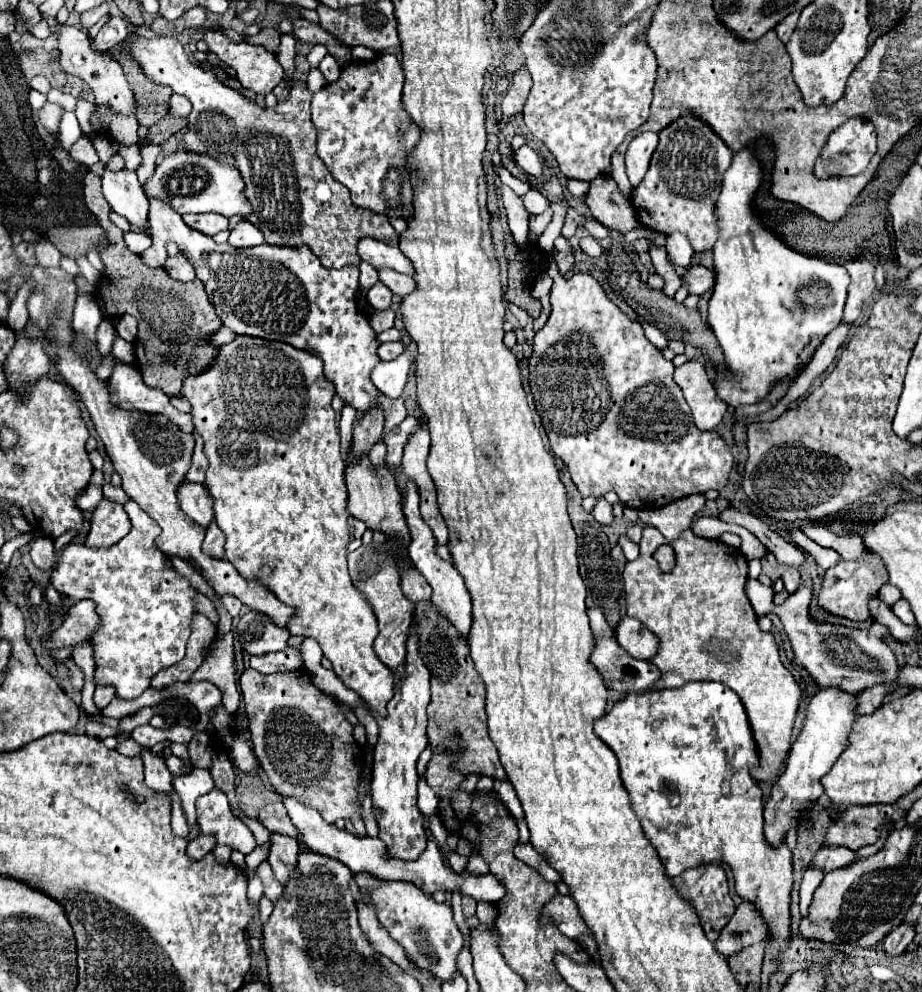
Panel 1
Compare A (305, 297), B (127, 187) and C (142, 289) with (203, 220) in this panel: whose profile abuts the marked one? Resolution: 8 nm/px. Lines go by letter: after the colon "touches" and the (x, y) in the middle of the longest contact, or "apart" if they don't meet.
A: touches (194, 229)
B: apart
C: apart

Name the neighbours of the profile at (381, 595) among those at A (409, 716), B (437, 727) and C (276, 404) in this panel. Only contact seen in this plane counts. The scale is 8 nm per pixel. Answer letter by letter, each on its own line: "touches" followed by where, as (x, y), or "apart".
A: touches (405, 642)
B: touches (413, 612)
C: touches (372, 611)

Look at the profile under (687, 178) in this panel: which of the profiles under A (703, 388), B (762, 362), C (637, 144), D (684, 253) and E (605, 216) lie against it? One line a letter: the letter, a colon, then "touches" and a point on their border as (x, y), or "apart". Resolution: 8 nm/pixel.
A: apart
B: touches (716, 202)
C: touches (649, 162)
D: touches (686, 237)
E: touches (633, 207)

